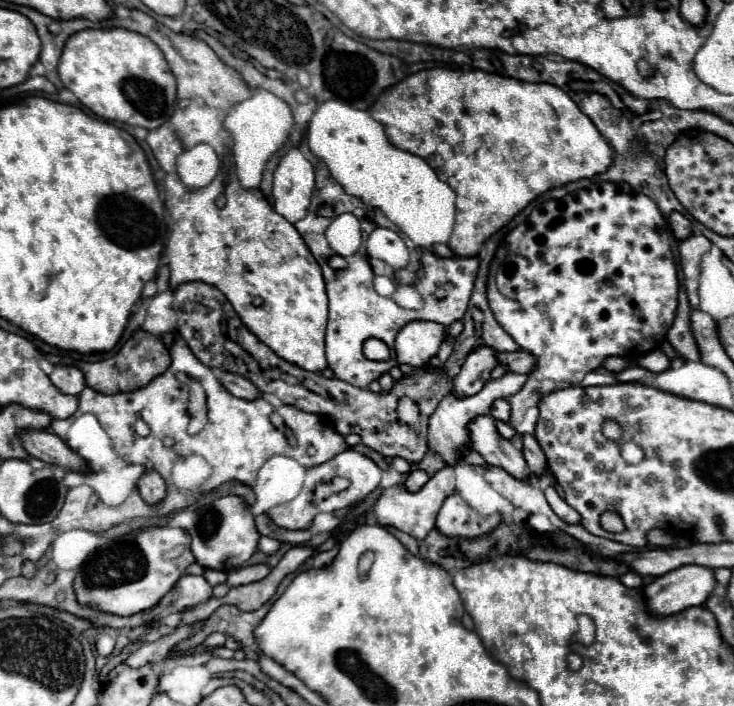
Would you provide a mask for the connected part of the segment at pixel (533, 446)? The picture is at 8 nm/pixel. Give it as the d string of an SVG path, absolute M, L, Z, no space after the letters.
M522 434L522 444L524 444L524 458L528 462L528 468L532 474L536 476L542 476L544 470L546 470L546 456L540 448L540 444L536 442L536 438L532 434Z

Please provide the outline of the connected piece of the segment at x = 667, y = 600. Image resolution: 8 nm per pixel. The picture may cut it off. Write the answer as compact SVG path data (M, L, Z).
M680 566L652 584L644 586L648 610L656 616L670 616L690 606L700 606L718 586L714 570L706 566Z

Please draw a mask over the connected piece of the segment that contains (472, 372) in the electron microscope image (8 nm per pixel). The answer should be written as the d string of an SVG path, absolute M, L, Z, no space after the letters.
M488 346L474 348L462 366L462 372L454 380L454 394L462 398L480 392L482 386L490 380L490 372L496 364L498 360L492 348Z

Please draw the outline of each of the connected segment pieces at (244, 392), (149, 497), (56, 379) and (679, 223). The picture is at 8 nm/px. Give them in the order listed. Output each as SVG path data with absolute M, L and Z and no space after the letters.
M224 372L222 378L220 378L220 382L222 382L222 386L224 386L230 394L234 394L234 396L238 396L238 398L254 400L254 398L260 396L258 388L256 388L248 378L244 378L244 376L240 376L240 374Z
M152 468L152 470L146 470L146 472L140 476L138 492L142 494L142 498L144 498L148 504L160 502L160 500L166 496L164 478L162 478L154 468Z
M66 364L54 366L54 370L50 372L50 380L64 394L80 394L86 386L82 370L76 366L66 366Z
M672 212L668 216L668 224L670 224L670 228L672 228L672 232L674 232L674 236L678 240L684 240L684 238L688 238L692 234L690 220L684 214L680 214L680 212Z

